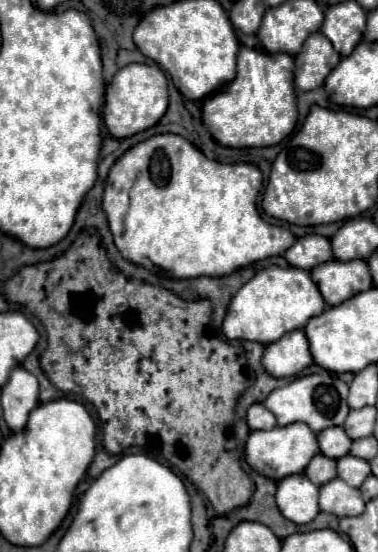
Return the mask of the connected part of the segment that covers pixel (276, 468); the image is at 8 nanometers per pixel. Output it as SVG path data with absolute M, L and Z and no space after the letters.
M294 422L288 426L276 426L272 430L252 430L246 440L246 462L262 476L272 478L276 482L282 480L284 476L304 472L312 456L316 456L318 452L320 450L318 450L316 434L302 422Z

